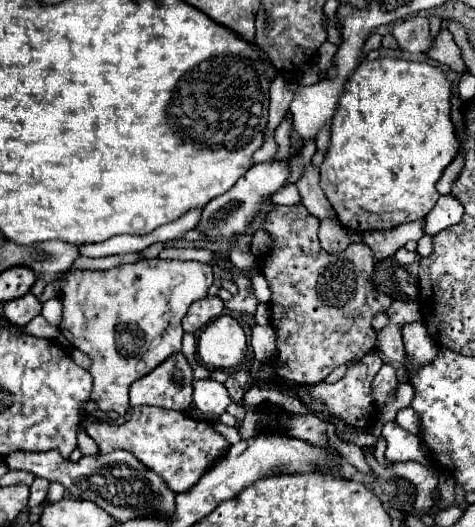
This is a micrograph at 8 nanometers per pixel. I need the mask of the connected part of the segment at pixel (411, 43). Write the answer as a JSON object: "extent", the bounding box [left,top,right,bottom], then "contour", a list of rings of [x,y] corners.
{"extent":[393,16,435,52],"contour":[[[411,16],[393,28],[393,36],[397,38],[399,46],[407,52],[425,52],[435,44],[429,28],[427,16]]]}

